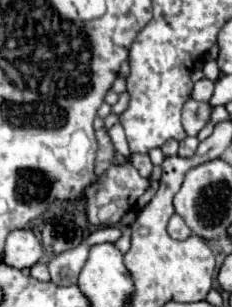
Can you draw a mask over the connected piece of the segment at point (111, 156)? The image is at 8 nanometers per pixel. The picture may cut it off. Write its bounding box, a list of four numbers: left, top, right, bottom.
[95,128,115,174]

